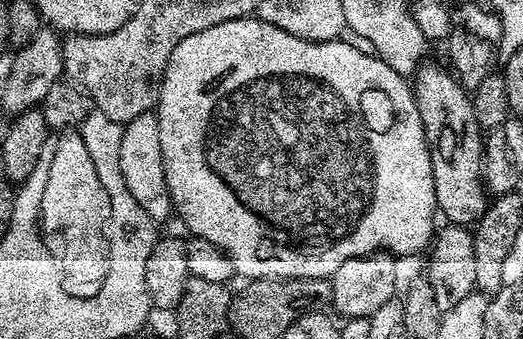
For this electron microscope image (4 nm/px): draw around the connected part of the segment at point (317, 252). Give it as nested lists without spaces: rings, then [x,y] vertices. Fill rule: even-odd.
[[[258,16],[225,20],[225,24],[213,24],[213,28],[205,28],[201,32],[193,32],[193,36],[185,36],[185,40],[181,40],[177,48],[173,48],[173,56],[169,56],[163,83],[159,86],[157,115],[165,180],[168,192],[171,194],[174,213],[177,216],[179,213],[180,220],[192,230],[190,233],[194,237],[209,240],[217,244],[217,248],[224,250],[233,260],[236,271],[240,275],[244,274],[244,279],[331,278],[345,260],[366,257],[367,254],[376,252],[386,252],[392,256],[415,254],[418,250],[426,251],[433,241],[433,235],[437,230],[437,221],[435,222],[437,207],[433,188],[431,151],[427,144],[425,128],[421,124],[421,112],[417,112],[415,91],[404,75],[389,68],[389,64],[385,64],[385,60],[381,60],[376,53],[359,52],[340,40],[310,42],[264,22]],[[274,74],[300,74],[303,78],[271,78]],[[346,105],[352,106],[359,113],[360,119],[371,122],[374,130],[378,131],[374,142],[375,156],[378,159],[378,193],[375,194],[375,206],[372,206],[369,214],[363,214],[367,199],[367,157],[363,132],[357,122],[351,119]]]

